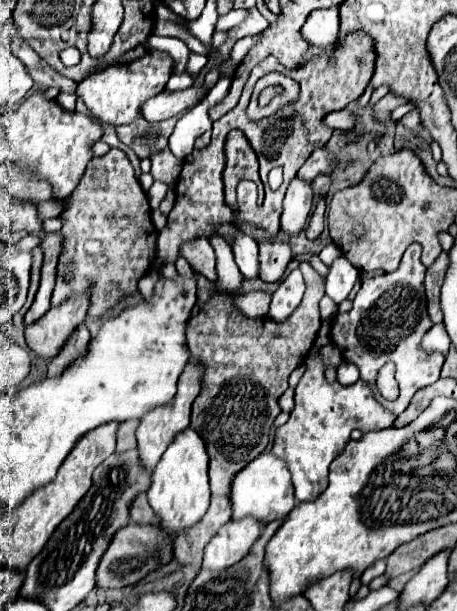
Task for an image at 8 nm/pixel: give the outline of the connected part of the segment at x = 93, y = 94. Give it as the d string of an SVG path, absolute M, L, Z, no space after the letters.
M149 50L145 56L121 64L121 66L109 66L99 74L93 74L79 82L77 96L83 98L85 106L93 114L93 118L107 122L107 124L131 124L135 118L139 118L139 108L145 100L161 94L165 90L165 84L169 76L173 74L175 60L167 52Z

